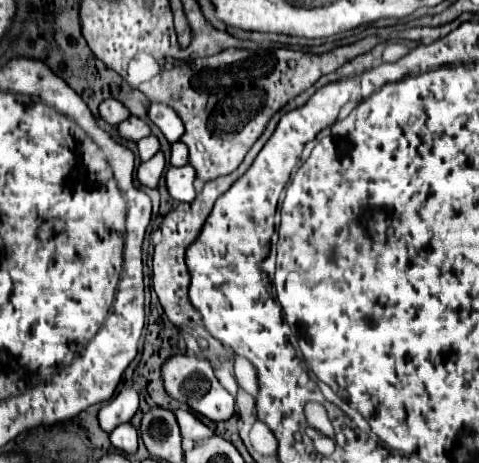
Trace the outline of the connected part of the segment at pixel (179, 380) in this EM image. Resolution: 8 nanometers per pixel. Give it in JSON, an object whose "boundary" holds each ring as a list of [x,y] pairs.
{"boundary":[[[175,354],[163,362],[161,376],[163,376],[165,392],[171,398],[187,404],[193,412],[199,412],[201,416],[209,418],[211,422],[225,422],[233,416],[235,398],[219,384],[209,360],[197,358],[197,356],[187,356],[187,354]]]}

